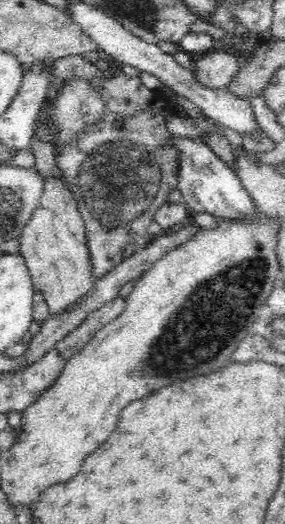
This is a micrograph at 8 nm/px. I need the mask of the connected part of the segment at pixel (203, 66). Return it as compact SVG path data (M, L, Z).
M206 51L193 63L192 69L199 84L207 88L228 87L242 63L237 53Z

